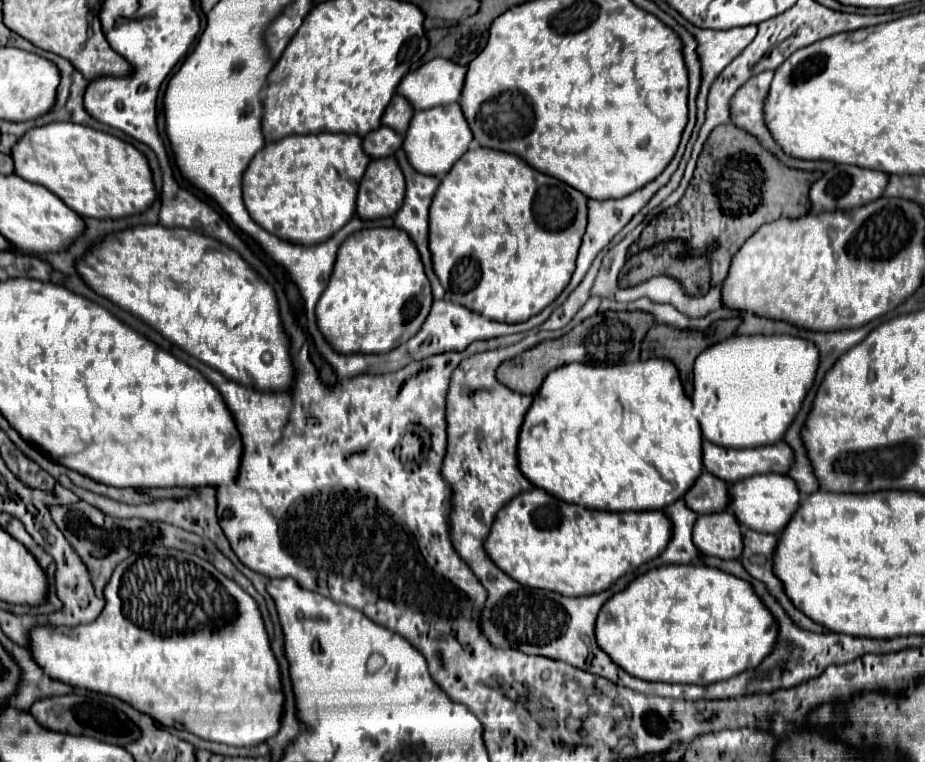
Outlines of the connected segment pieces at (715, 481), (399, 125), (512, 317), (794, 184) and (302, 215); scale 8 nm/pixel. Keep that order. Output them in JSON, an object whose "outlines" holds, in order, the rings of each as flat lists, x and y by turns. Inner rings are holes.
{"outlines":[[[702,471,698,481,686,491,684,503,698,515,720,513,728,507,728,485,722,479]],[[394,95,390,105,386,107,386,113,382,117,382,125,390,125,390,129,398,129,398,133,406,133,406,127,410,125,410,119,414,115,414,109,410,107,410,103,400,97]],[[476,147,472,151,466,151,456,163,454,169,450,169,450,173,446,173,446,177,440,181,432,205,430,205,430,253,432,253,432,265,434,265,434,273,438,275,448,301,454,301,456,305,462,305,474,313,484,315,486,319,492,321,500,321,500,323,522,323,528,321,530,317,538,315,544,307,548,307,562,291,564,287,570,283,570,277,574,273,576,267,576,253,580,249,580,241,586,229,586,197,576,191,574,187,548,177,536,169,532,169,530,165,526,165,520,157,514,157,510,153,502,153,502,151,494,151,494,149,484,149,484,147]],[[730,123,718,125,704,143,690,187,678,203,678,217,676,207,668,209,666,213,662,211,660,217,656,217,642,231,638,239,638,249,650,247,652,239,682,239,688,251,680,255,680,259,684,259,686,255,710,257,712,287,720,285,726,279,732,255,760,225,772,223,780,217,794,219,808,213,808,189,818,177,820,173,804,173,782,167,776,157,762,149,756,137],[714,243,718,245,716,249,712,249]],[[318,133,318,135,290,135,278,143,268,143,250,161,242,177,244,205,258,225,282,241,296,245,316,245,330,239,342,229,354,215,358,183,370,163,370,157,362,151,362,139,358,135,344,133]]]}

